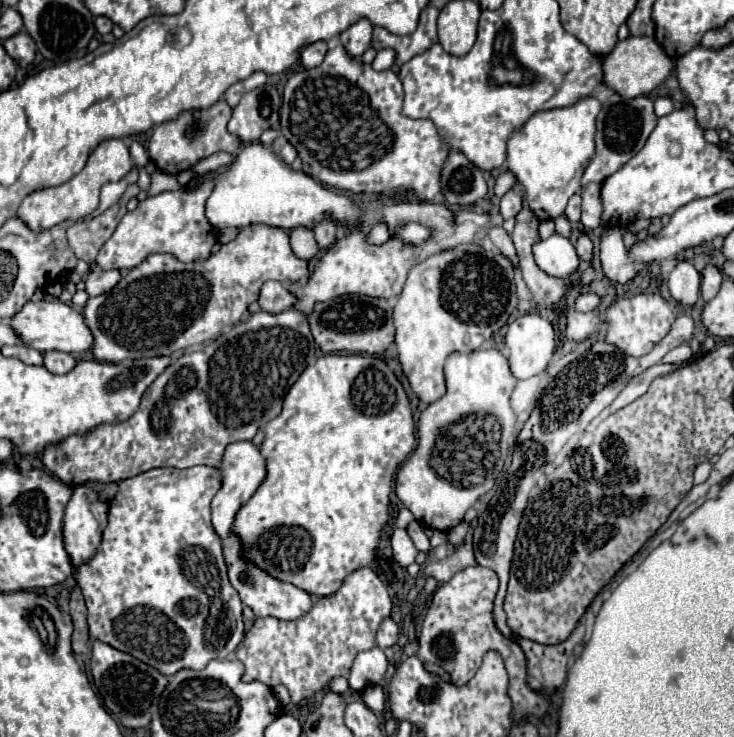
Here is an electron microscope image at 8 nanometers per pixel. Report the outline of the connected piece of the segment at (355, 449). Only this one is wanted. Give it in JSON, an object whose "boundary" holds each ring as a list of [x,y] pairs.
{"boundary":[[[325,354],[317,358],[313,366],[305,368],[305,372],[299,376],[299,380],[293,384],[293,388],[287,392],[285,402],[283,402],[283,412],[273,418],[267,424],[265,430],[265,440],[261,444],[261,454],[267,460],[267,478],[259,486],[259,490],[253,494],[253,498],[237,512],[235,518],[235,534],[241,536],[243,546],[245,546],[245,556],[253,560],[259,568],[267,570],[271,576],[295,584],[297,588],[303,588],[305,592],[323,598],[331,596],[341,588],[345,576],[349,572],[355,572],[357,568],[369,566],[369,562],[375,558],[375,550],[381,540],[381,530],[389,520],[389,494],[393,490],[393,478],[399,468],[399,464],[413,452],[415,448],[415,422],[413,422],[413,412],[409,406],[409,398],[395,374],[387,368],[383,358],[377,356],[361,356],[361,354]]]}

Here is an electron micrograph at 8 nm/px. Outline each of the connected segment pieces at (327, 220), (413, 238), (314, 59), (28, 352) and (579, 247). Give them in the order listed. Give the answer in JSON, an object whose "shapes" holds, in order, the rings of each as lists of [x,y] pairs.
{"shapes":[[[[325,214],[323,220],[321,220],[321,224],[317,224],[313,228],[313,232],[315,232],[315,240],[317,240],[319,248],[329,248],[335,242],[337,224],[335,224],[335,220],[329,214]]],[[[407,224],[399,230],[399,236],[405,240],[405,242],[411,242],[411,244],[423,244],[427,238],[429,238],[429,230],[421,224]]],[[[313,42],[309,46],[303,48],[301,52],[301,62],[305,68],[315,68],[317,64],[321,64],[321,60],[325,58],[325,52],[327,52],[327,42]]],[[[5,346],[1,348],[1,354],[9,358],[19,358],[25,364],[43,364],[43,354],[39,350],[25,348],[25,346]]],[[[581,234],[579,236],[579,240],[575,244],[575,250],[577,250],[577,254],[579,254],[581,260],[585,260],[585,262],[591,262],[593,260],[593,242],[589,240],[587,234]]]]}

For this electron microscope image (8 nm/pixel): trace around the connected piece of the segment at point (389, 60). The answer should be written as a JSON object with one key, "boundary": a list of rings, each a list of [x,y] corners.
{"boundary":[[[379,50],[371,66],[375,70],[387,70],[387,68],[393,66],[393,60],[395,60],[395,52],[393,50]]]}

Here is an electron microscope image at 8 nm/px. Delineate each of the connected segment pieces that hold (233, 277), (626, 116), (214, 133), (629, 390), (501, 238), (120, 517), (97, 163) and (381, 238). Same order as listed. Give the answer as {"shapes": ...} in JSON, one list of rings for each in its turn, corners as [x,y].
{"shapes":[[[[251,224],[251,226],[245,226],[239,230],[237,238],[229,244],[223,244],[219,252],[211,254],[207,260],[195,260],[195,262],[181,262],[177,260],[173,254],[151,254],[147,256],[139,266],[131,268],[127,276],[121,278],[121,282],[111,290],[111,292],[105,292],[101,296],[95,296],[95,298],[89,298],[85,308],[83,308],[83,320],[87,324],[87,328],[93,332],[93,346],[91,346],[91,354],[95,356],[95,360],[101,360],[101,362],[121,362],[121,360],[135,360],[135,358],[149,358],[149,356],[169,356],[169,354],[175,354],[187,346],[193,346],[193,344],[203,344],[203,342],[209,342],[209,340],[215,340],[221,330],[225,326],[233,326],[241,320],[241,316],[247,312],[247,306],[251,302],[255,302],[259,298],[259,288],[263,286],[265,280],[279,280],[279,282],[297,282],[297,280],[303,280],[309,276],[309,270],[307,270],[307,262],[297,258],[295,252],[291,250],[291,244],[289,244],[289,234],[281,228],[271,228],[271,226],[261,226],[261,224]]],[[[613,94],[603,104],[603,108],[597,116],[597,134],[595,134],[597,152],[595,152],[593,160],[589,162],[589,166],[585,168],[585,174],[581,180],[581,184],[583,184],[581,224],[587,230],[595,230],[601,226],[601,212],[603,212],[601,184],[605,182],[605,178],[615,174],[627,160],[631,160],[643,148],[643,144],[645,144],[647,136],[653,132],[655,124],[657,124],[657,116],[653,112],[653,102],[647,96],[637,96],[633,100],[625,100],[619,94]]],[[[219,100],[211,108],[205,110],[189,110],[179,114],[177,120],[163,122],[153,128],[147,152],[153,160],[155,168],[167,174],[179,174],[183,170],[193,168],[201,158],[207,158],[215,152],[235,154],[241,148],[241,140],[227,132],[227,122],[231,118],[231,108],[225,100]]],[[[683,362],[683,364],[655,364],[655,366],[651,366],[651,368],[647,368],[643,374],[639,374],[639,376],[635,376],[627,386],[625,386],[625,390],[613,400],[613,404],[609,406],[611,408],[611,412],[615,412],[615,410],[619,410],[619,408],[623,408],[623,406],[627,406],[627,404],[631,404],[635,398],[639,398],[639,396],[643,396],[645,392],[647,392],[647,388],[649,388],[649,384],[657,378],[657,376],[665,376],[665,374],[671,374],[671,372],[675,372],[675,370],[679,370],[679,368],[683,368],[687,362]]],[[[493,226],[489,228],[489,240],[507,256],[513,260],[515,264],[516,272],[518,272],[518,258],[515,256],[515,248],[513,248],[513,242],[509,238],[509,234],[505,232],[505,228],[499,228],[499,226]]],[[[193,466],[193,468],[185,468],[185,470],[153,468],[135,478],[127,478],[127,480],[119,482],[119,490],[117,490],[115,498],[109,502],[109,524],[103,530],[103,540],[101,540],[95,556],[89,562],[77,566],[77,570],[75,570],[75,580],[81,586],[81,592],[85,596],[87,610],[89,610],[89,618],[87,618],[89,634],[93,634],[95,640],[107,642],[109,646],[139,658],[141,662],[157,668],[159,672],[163,672],[167,676],[173,676],[183,668],[201,670],[211,660],[227,658],[231,652],[237,650],[237,646],[241,644],[241,640],[245,636],[243,614],[241,614],[243,604],[241,604],[235,588],[227,580],[227,566],[225,566],[225,560],[221,554],[221,540],[211,526],[211,500],[219,492],[219,488],[221,488],[221,472],[211,466]]],[[[115,138],[115,142],[105,140],[101,142],[95,152],[89,156],[85,168],[73,176],[71,180],[59,184],[59,186],[51,186],[51,188],[41,188],[31,192],[19,206],[17,216],[31,228],[31,230],[47,230],[63,220],[79,220],[89,216],[97,206],[99,206],[99,190],[105,182],[117,182],[121,180],[133,166],[129,148],[123,140]]],[[[377,224],[377,226],[371,230],[369,242],[371,242],[371,244],[383,244],[385,240],[389,240],[389,230],[387,230],[385,224]]]]}

